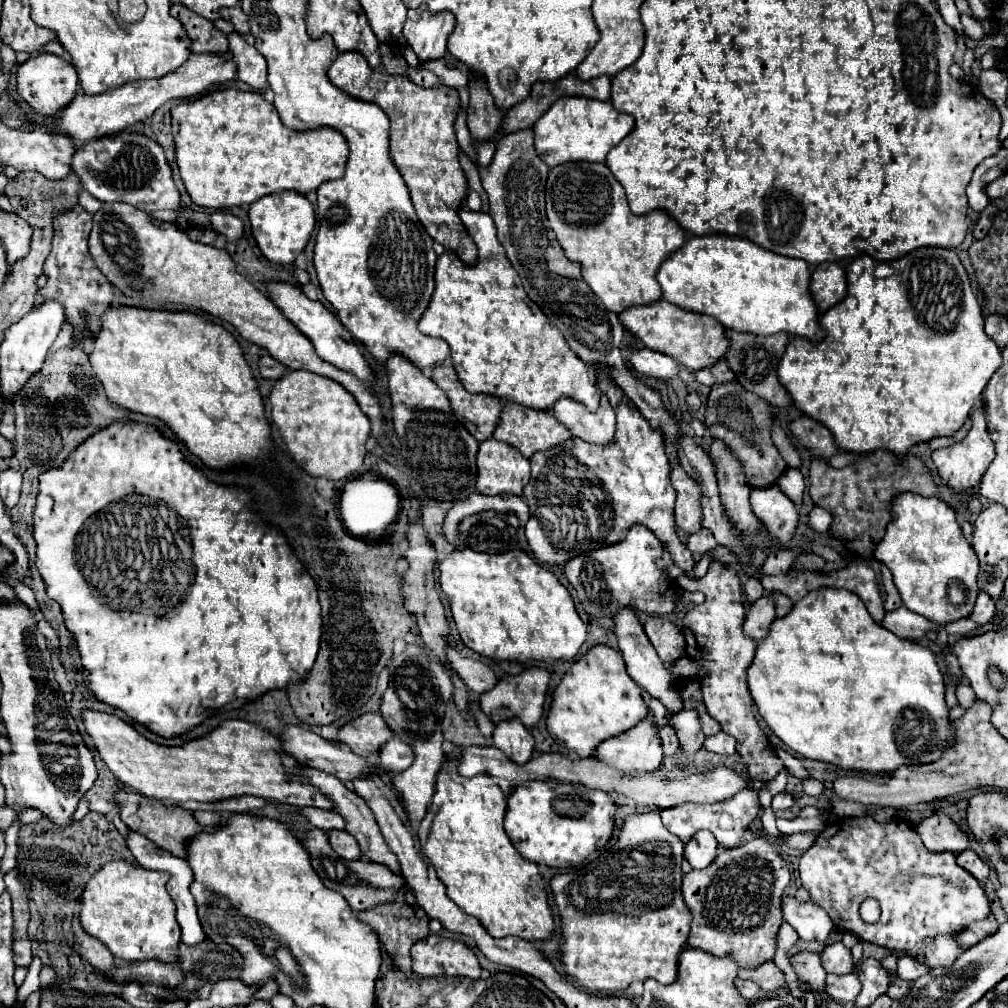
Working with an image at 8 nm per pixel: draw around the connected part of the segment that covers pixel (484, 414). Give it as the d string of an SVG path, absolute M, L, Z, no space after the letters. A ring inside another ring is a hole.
M436 366L432 370L432 380L446 392L454 416L466 426L466 430L478 440L490 440L496 424L500 422L500 412L504 404L496 396L470 394L460 384L452 366Z

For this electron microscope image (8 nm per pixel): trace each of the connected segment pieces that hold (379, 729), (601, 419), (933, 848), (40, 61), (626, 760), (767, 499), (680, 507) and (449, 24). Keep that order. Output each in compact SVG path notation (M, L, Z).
M380 712L362 714L350 724L340 728L338 740L350 746L350 750L358 756L378 756L382 746L392 738L392 730L380 716Z
M602 396L596 414L588 412L582 404L568 398L560 398L554 404L552 414L572 432L572 436L588 444L612 444L614 440L614 432L616 432L614 410L606 396Z
M942 812L926 818L920 826L916 826L916 832L930 852L960 854L970 846L966 834L962 834L960 828Z
M54 54L32 56L28 62L18 66L18 94L34 112L40 112L46 116L60 116L60 108L68 106L72 98L78 94L76 70L70 62Z
M656 698L650 700L648 708L650 708L650 714L644 716L634 728L630 728L628 732L620 734L620 736L614 736L614 738L606 740L604 744L600 744L594 758L598 762L604 762L604 764L616 768L616 770L630 772L630 774L636 774L636 772L654 772L662 764L662 758L664 758L658 730L668 724L668 710Z
M776 484L752 490L750 504L770 540L776 540L778 544L792 540L798 526L798 508Z
M680 464L672 466L672 486L676 488L676 526L684 532L696 532L702 528L700 490L698 484L684 472Z
M422 12L420 20L406 20L404 24L404 36L412 50L416 52L420 64L428 60L444 58L446 54L446 42L454 28L454 16L450 12L430 14Z

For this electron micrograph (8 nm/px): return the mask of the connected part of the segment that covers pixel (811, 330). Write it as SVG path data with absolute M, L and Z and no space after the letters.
M718 234L690 238L678 252L664 260L658 270L658 282L662 286L664 300L676 304L686 312L708 314L722 326L736 332L752 332L762 336L788 332L812 342L820 342L824 340L824 330L818 324L818 308L810 294L810 276L810 266L804 264L804 260L778 256L774 252L758 248L754 242Z

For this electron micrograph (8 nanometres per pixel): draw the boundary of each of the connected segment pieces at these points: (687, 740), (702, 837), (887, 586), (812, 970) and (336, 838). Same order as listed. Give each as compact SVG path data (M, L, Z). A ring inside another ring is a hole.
M682 710L680 714L670 718L670 724L676 728L680 746L686 756L696 756L696 752L702 748L706 736L700 728L700 718L696 710Z
M708 830L696 832L692 840L684 848L684 858L690 862L692 868L704 868L708 866L718 854L718 842Z
M884 564L881 565L881 580L886 594L884 610L886 610L886 612L896 610L898 606L902 606L902 600L900 600L900 596L898 596L898 592L896 592L896 587L892 580L892 573Z
M800 952L798 956L790 958L798 978L812 990L824 990L824 980L826 980L826 972L820 964L820 954L814 952Z
M330 830L328 832L328 838L330 838L330 844L332 848L346 860L358 860L362 854L360 854L360 846L356 842L354 836L346 834L344 830L338 832L338 830Z

